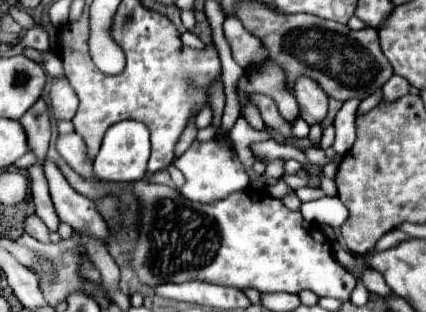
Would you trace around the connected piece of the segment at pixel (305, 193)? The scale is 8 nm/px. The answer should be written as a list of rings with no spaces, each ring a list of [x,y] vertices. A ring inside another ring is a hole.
[[[305,186],[305,188],[297,188],[297,190],[295,190],[295,194],[299,196],[299,200],[301,200],[301,202],[317,200],[317,198],[323,198],[323,196],[325,196],[321,188],[315,188],[315,190],[313,190],[313,188],[307,188],[307,186]]]

